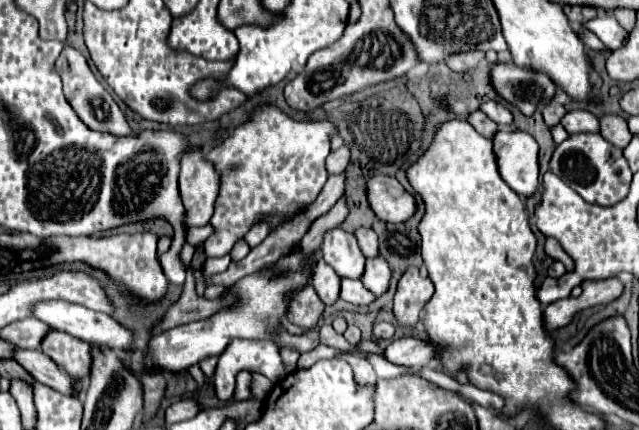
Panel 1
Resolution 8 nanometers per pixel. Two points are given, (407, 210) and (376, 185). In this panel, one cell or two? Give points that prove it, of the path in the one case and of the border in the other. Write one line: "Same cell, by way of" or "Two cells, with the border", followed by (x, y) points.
Same cell, by way of (397, 213)

